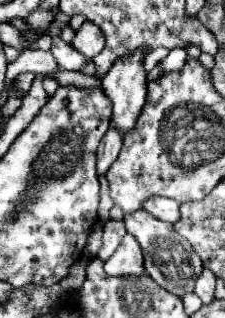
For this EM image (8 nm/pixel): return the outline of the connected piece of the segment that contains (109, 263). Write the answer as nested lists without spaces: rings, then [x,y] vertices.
[[[125,235],[117,251],[105,261],[105,271],[107,275],[143,275],[143,255],[141,247],[137,247],[137,239],[133,235]]]

